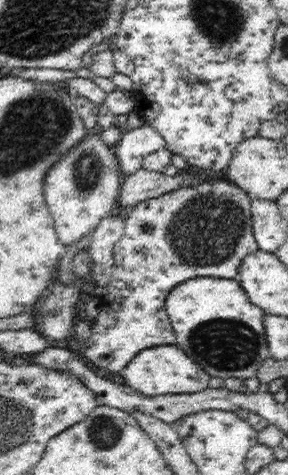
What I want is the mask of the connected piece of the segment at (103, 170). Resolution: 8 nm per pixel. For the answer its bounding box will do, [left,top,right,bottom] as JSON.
[43,130,123,246]

